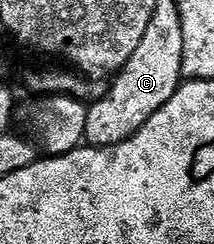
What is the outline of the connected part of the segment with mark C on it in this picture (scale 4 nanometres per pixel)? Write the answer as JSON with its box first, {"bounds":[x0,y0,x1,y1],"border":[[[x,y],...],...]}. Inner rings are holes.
{"bounds":[83,22,183,148],"border":[[[181,22],[177,24],[149,24],[145,26],[145,34],[141,42],[137,42],[137,50],[133,50],[133,58],[125,62],[125,66],[110,81],[103,95],[87,108],[87,121],[83,139],[92,148],[108,148],[114,144],[125,142],[169,98],[183,80],[183,39],[181,38]]]}

